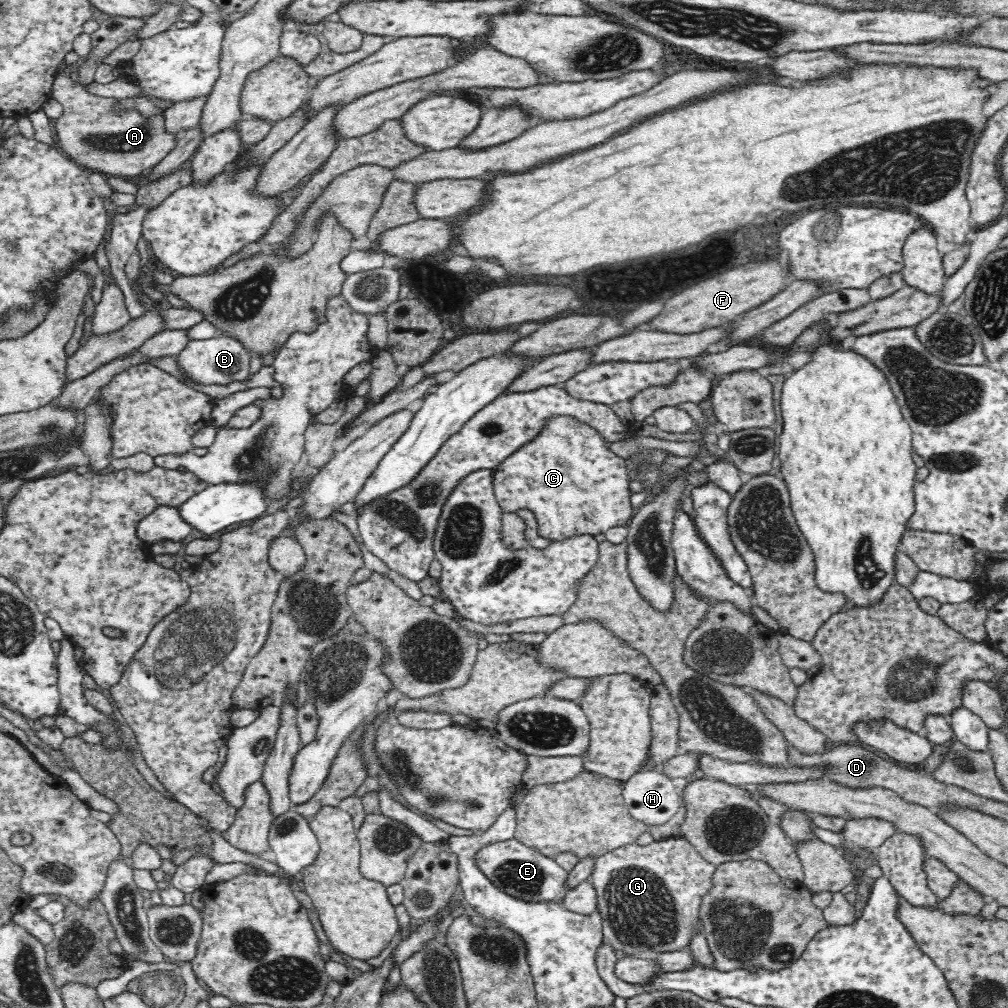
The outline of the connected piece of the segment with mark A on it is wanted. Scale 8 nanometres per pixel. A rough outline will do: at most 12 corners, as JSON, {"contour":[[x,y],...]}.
{"contour":[[55,77],[57,148],[138,180],[178,144],[164,114]]}

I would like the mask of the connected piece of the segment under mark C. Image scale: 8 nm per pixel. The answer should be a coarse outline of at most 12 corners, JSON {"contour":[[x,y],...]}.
{"contour":[[552,417],[493,470],[504,513],[551,542],[627,525],[632,474]]}

